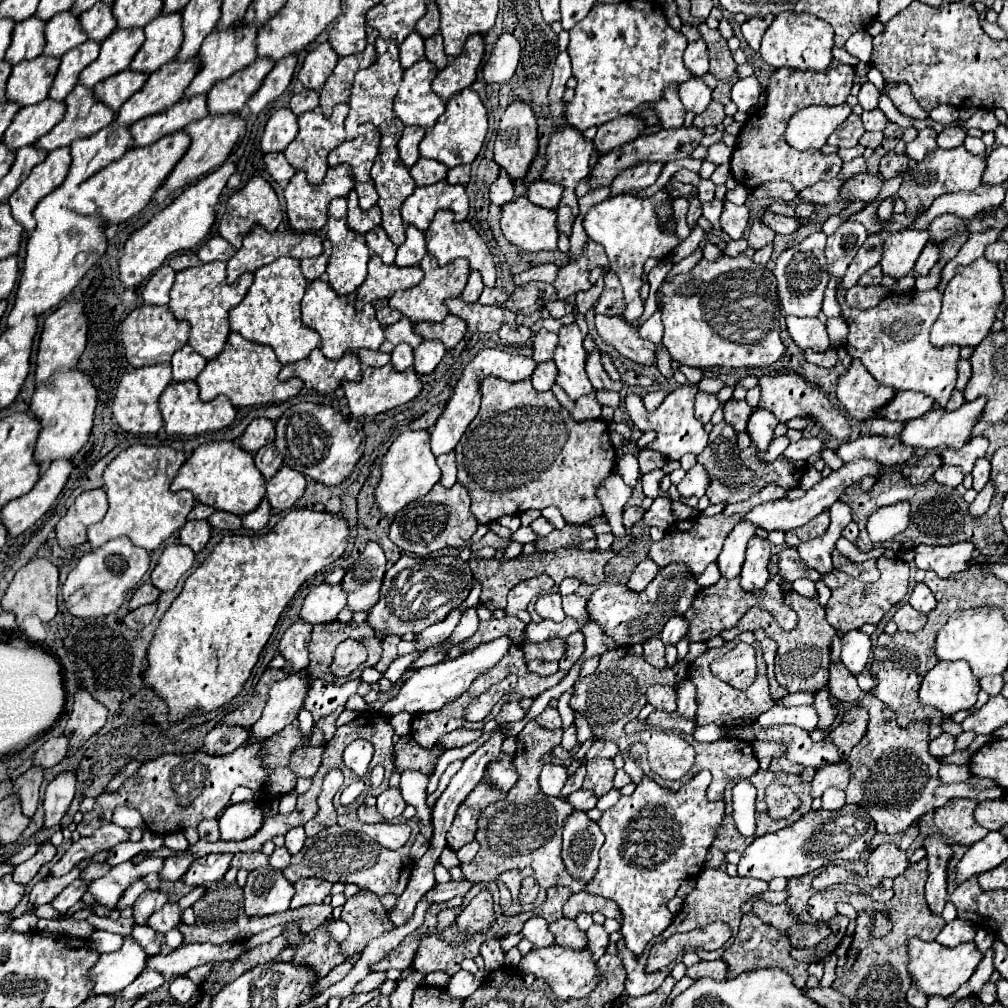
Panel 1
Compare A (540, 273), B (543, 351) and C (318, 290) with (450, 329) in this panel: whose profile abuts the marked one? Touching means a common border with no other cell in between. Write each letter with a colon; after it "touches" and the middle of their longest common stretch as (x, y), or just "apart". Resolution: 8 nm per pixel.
A: apart
B: apart
C: apart

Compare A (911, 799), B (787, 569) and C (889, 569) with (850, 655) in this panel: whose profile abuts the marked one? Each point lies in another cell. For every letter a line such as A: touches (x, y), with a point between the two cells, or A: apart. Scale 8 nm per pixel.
A: touches (847, 669)
B: apart
C: touches (851, 629)

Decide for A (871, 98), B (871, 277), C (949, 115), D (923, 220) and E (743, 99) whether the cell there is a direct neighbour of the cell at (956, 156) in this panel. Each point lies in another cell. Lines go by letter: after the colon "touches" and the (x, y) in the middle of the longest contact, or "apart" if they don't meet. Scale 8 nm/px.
A: apart
B: apart
C: apart
D: touches (948, 193)
E: apart

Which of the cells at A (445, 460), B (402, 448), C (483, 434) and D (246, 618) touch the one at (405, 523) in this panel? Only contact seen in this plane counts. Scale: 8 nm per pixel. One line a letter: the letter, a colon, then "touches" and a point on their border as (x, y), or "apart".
A: touches (447, 487)
B: touches (413, 500)
C: touches (470, 501)
D: apart

